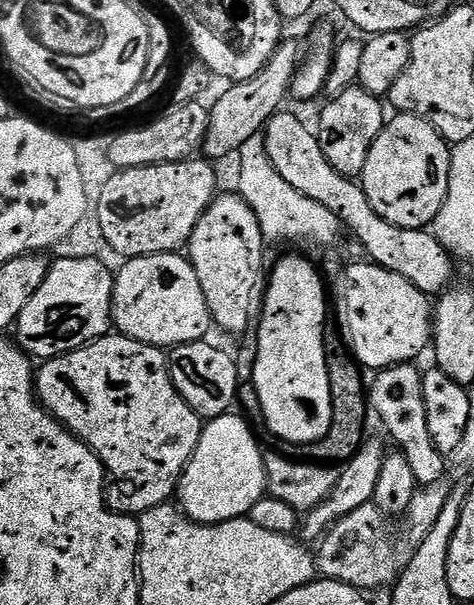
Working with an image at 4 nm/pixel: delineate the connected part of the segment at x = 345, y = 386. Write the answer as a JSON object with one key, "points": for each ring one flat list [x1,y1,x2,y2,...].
{"points":[[340,333,332,337,332,352,326,355,326,363,331,365,330,391,336,389,336,397,332,400,332,426,322,440,313,445,293,445,290,453,297,461,310,461,335,466,337,463,347,463,364,444,364,424,370,417,370,397,366,392,366,377,361,373,361,366,357,365,351,352,346,348,346,341]]}

